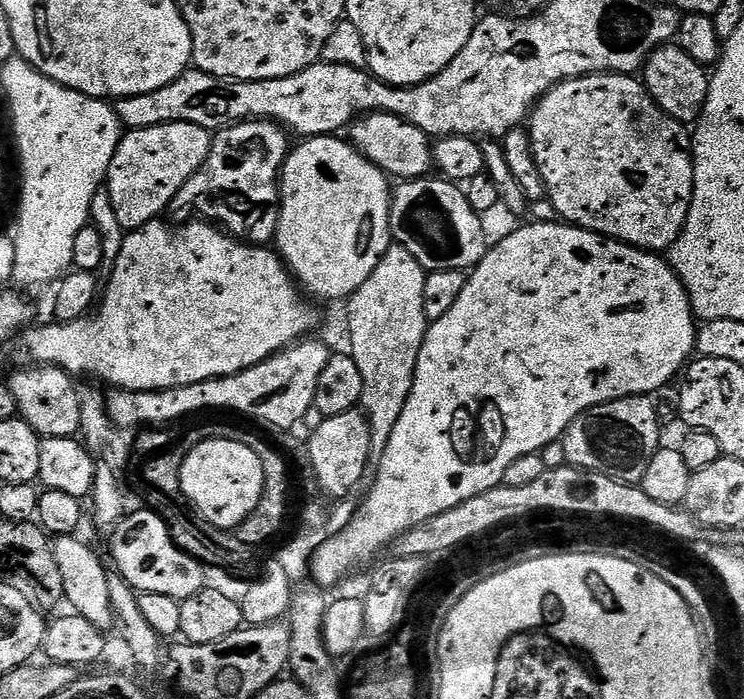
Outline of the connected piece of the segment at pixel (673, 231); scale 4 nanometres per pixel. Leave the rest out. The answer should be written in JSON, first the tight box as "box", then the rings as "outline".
{"box":[530,74,694,253],"outline":[[[597,74],[595,76],[579,76],[573,80],[563,80],[561,84],[556,84],[546,93],[542,99],[536,104],[535,108],[530,113],[530,135],[532,138],[532,153],[536,159],[536,165],[540,171],[540,176],[544,179],[544,191],[546,193],[547,203],[552,203],[552,208],[557,212],[561,221],[574,224],[577,228],[585,228],[591,232],[597,232],[600,236],[610,236],[613,240],[621,240],[623,244],[633,244],[636,248],[645,248],[647,252],[663,253],[671,248],[672,243],[677,240],[682,234],[684,224],[688,221],[688,211],[690,210],[690,202],[694,194],[694,166],[692,165],[692,146],[690,143],[690,132],[683,123],[675,120],[674,117],[668,116],[659,106],[652,100],[652,96],[648,93],[643,83],[635,75],[632,74]]]}

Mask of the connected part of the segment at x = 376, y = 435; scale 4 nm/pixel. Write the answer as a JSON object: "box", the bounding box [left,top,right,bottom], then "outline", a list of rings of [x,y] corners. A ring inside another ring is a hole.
{"box":[348,242,429,446],"outline":[[[395,242],[389,243],[386,254],[374,266],[374,274],[362,282],[358,291],[349,296],[348,307],[348,336],[352,339],[350,354],[354,362],[358,362],[358,371],[362,374],[364,383],[364,398],[362,411],[367,416],[372,428],[373,445],[383,446],[390,438],[402,408],[406,406],[406,398],[410,398],[410,390],[414,382],[414,370],[418,366],[418,354],[424,345],[424,336],[428,332],[429,321],[424,313],[424,267],[406,250],[406,246]]]}

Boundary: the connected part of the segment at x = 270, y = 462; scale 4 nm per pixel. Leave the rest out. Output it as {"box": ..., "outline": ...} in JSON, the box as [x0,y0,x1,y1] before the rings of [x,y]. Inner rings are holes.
{"box":[142,424,288,550],"outline":[[[208,424],[205,428],[192,428],[184,436],[184,441],[177,443],[175,446],[151,457],[147,461],[148,464],[142,470],[142,480],[145,485],[151,482],[158,484],[158,494],[166,488],[166,484],[170,484],[174,478],[180,478],[180,467],[186,458],[186,454],[190,454],[190,450],[194,450],[194,446],[198,446],[204,440],[229,440],[230,442],[242,442],[242,446],[246,446],[254,453],[258,462],[262,462],[262,478],[264,485],[262,486],[262,498],[258,502],[258,506],[249,516],[240,523],[240,527],[235,529],[235,543],[243,546],[245,549],[253,550],[259,544],[264,544],[267,540],[272,540],[284,528],[284,519],[288,516],[288,464],[284,461],[284,456],[276,448],[271,448],[266,441],[260,436],[255,436],[252,432],[247,432],[244,428],[235,428],[232,424]]]}

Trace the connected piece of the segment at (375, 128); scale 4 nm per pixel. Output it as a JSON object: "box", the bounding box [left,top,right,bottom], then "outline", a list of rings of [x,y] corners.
{"box":[351,112,434,181],"outline":[[[369,112],[351,125],[351,143],[360,153],[377,164],[385,174],[397,181],[418,180],[429,175],[434,168],[434,148],[430,138],[418,126],[385,112]]]}

